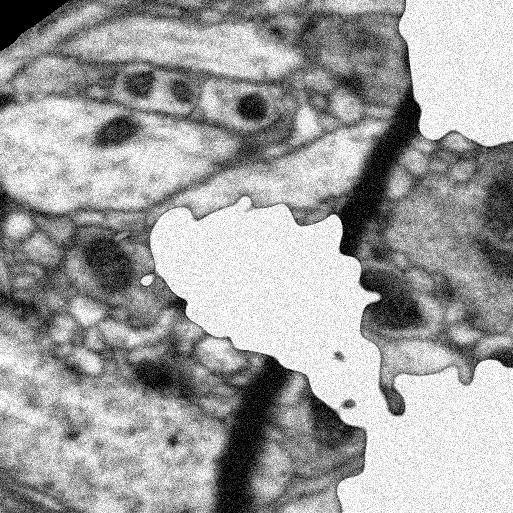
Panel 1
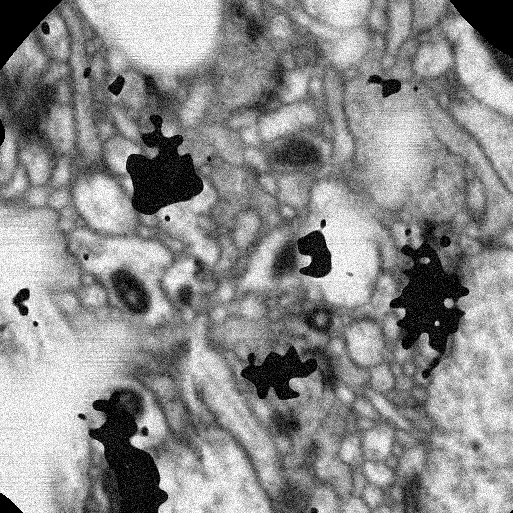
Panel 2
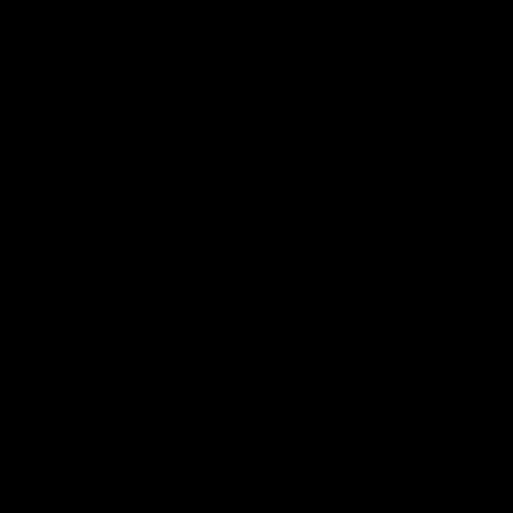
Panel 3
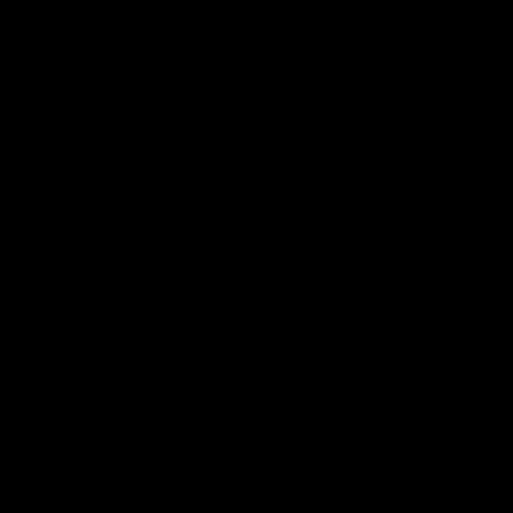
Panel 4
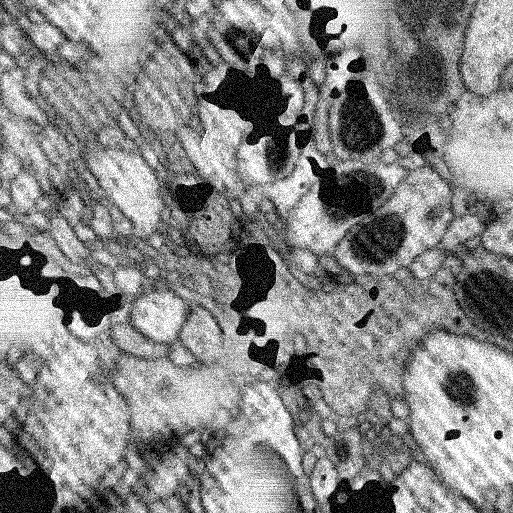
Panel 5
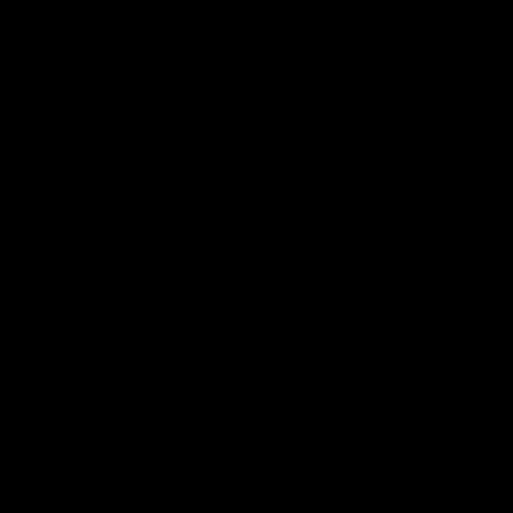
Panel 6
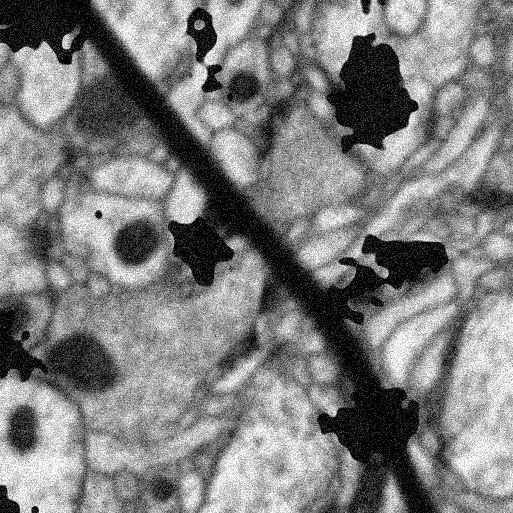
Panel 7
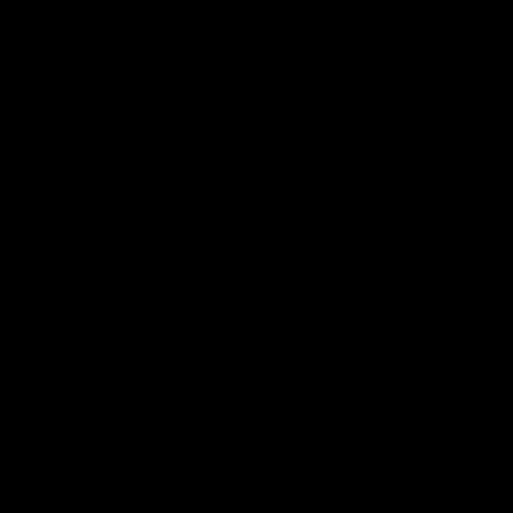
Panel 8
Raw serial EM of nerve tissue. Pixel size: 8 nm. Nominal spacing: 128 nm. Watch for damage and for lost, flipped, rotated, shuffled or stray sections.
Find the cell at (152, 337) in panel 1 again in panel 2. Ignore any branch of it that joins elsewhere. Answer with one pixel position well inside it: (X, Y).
(377, 444)

